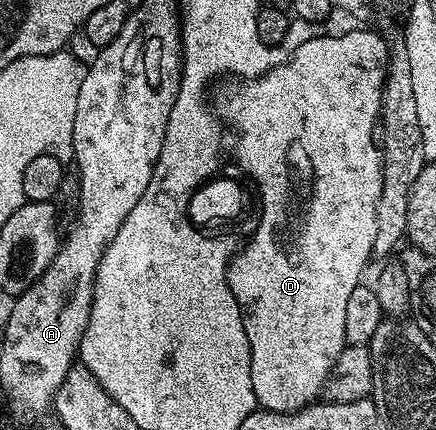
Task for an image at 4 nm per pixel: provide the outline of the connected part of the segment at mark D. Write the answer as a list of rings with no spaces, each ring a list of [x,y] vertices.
[[[353,29],[350,33],[339,34],[338,37],[313,37],[310,41],[303,42],[290,55],[289,61],[282,60],[266,73],[246,80],[241,83],[245,85],[237,85],[225,93],[224,120],[228,124],[230,121],[234,131],[241,136],[241,142],[237,145],[237,165],[247,176],[253,177],[254,183],[261,188],[261,225],[253,232],[252,237],[244,242],[245,246],[242,249],[240,246],[239,251],[234,252],[233,260],[229,263],[229,286],[239,303],[245,334],[249,340],[251,387],[257,396],[258,406],[264,412],[295,413],[306,405],[314,404],[324,390],[331,367],[335,367],[339,355],[345,350],[347,298],[357,285],[362,284],[361,272],[364,271],[365,264],[371,261],[375,247],[375,207],[379,207],[379,195],[383,187],[381,150],[375,140],[375,134],[381,120],[381,100],[385,76],[389,70],[390,48],[390,44],[386,44],[373,29]]]

